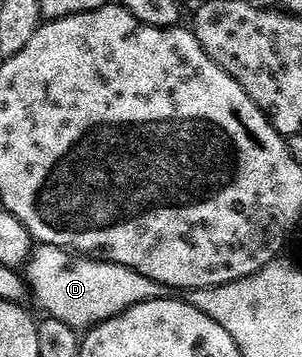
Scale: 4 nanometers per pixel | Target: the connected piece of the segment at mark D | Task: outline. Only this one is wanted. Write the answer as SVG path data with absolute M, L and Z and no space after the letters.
M44 244L38 245L34 251L27 267L27 282L32 293L33 290L37 293L48 317L61 318L63 324L74 328L95 327L138 306L140 302L167 298L171 294L169 287L152 282L137 270L114 262L102 262L96 256L82 256L63 246Z

